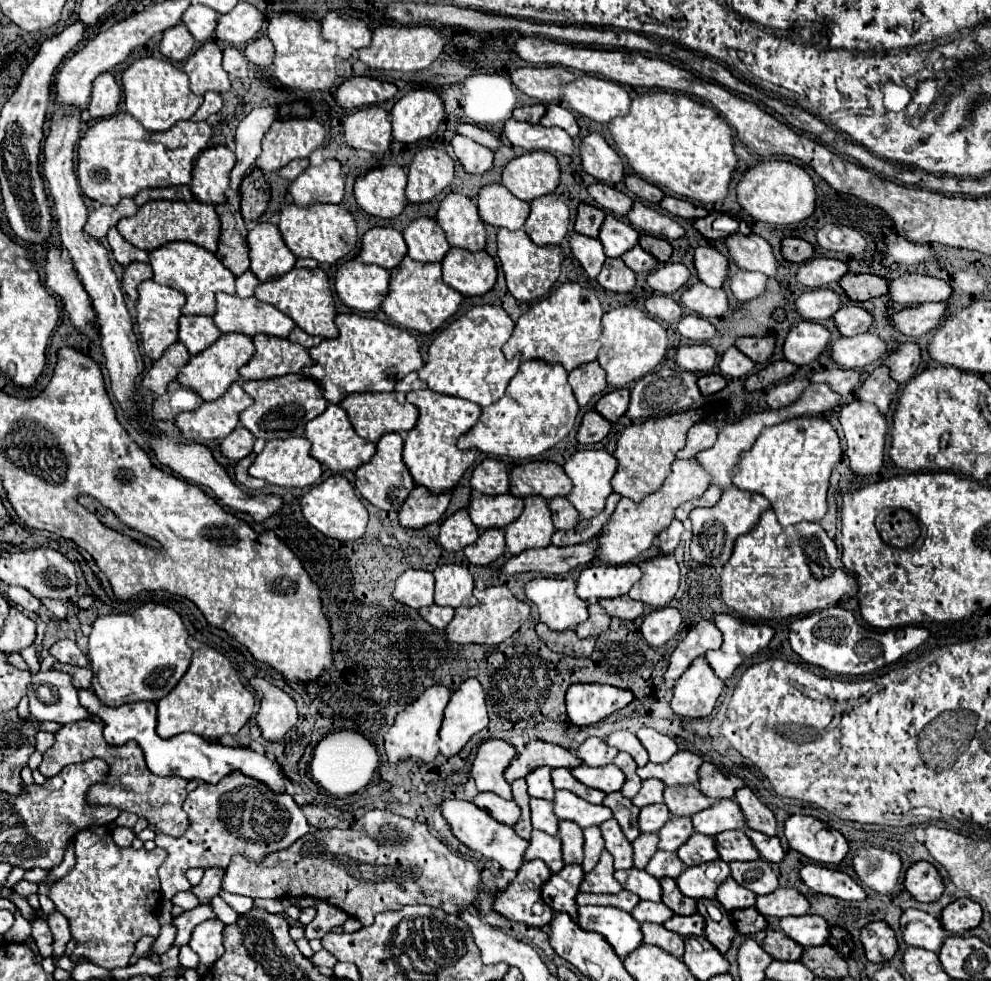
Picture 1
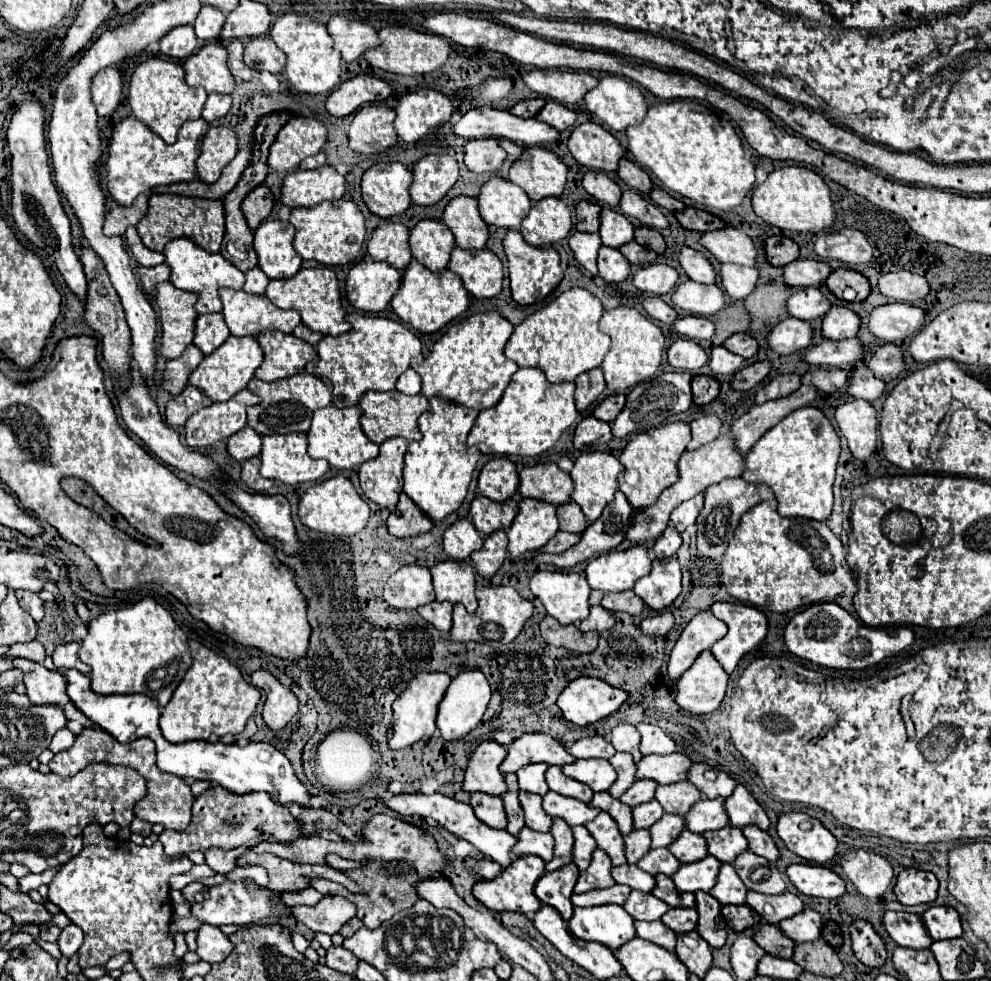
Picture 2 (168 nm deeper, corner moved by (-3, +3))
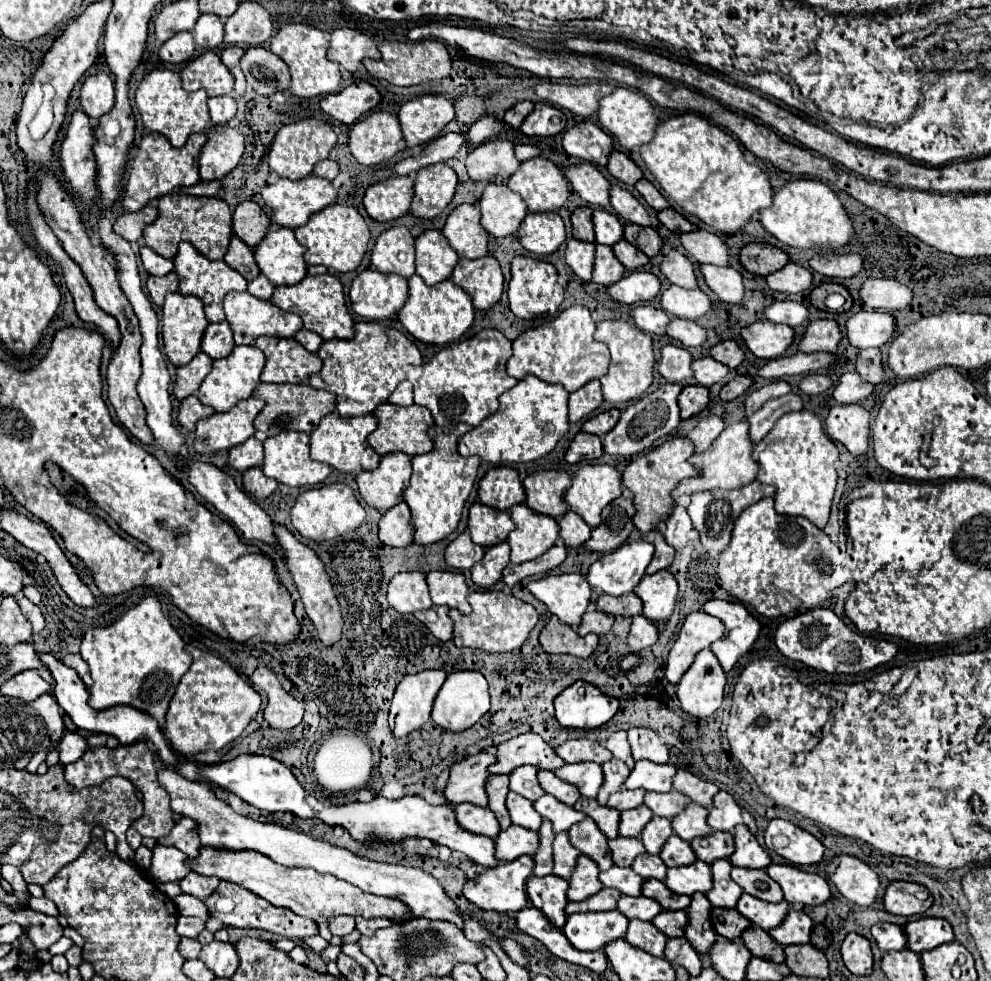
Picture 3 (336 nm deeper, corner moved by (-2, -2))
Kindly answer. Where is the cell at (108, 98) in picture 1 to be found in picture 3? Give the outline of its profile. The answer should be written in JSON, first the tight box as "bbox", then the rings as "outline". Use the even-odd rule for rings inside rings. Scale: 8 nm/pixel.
{"bbox":[79,73,115,117],"outline":[[[95,73],[85,79],[79,95],[81,107],[89,117],[101,117],[115,105],[115,81],[107,73]]]}

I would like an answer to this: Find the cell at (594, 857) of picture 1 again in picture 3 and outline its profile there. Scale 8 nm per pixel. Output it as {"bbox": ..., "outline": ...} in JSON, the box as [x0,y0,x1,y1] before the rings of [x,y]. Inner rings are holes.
{"bbox":[553,833,579,879],"outline":[[[557,833],[555,841],[553,841],[553,859],[555,859],[555,869],[553,873],[569,879],[573,875],[573,869],[577,865],[577,857],[579,857],[579,849],[573,849],[573,845],[569,843],[569,833]]]}

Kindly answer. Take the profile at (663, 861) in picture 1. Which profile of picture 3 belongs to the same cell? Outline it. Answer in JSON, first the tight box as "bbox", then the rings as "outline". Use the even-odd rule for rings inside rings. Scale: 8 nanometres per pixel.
{"bbox":[633,853,667,879],"outline":[[[643,853],[639,855],[635,861],[633,861],[633,871],[639,873],[643,879],[665,879],[667,875],[667,865],[663,863],[663,859],[659,855],[649,855],[649,853]]]}

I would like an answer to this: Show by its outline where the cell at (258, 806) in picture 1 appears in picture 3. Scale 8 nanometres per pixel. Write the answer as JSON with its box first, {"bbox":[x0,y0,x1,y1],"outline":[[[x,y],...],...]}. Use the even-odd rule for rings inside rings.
{"bbox":[172,893,209,922],"outline":[[[182,893],[174,897],[172,900],[177,907],[179,915],[201,917],[205,922],[209,919],[209,917],[207,917],[207,909],[205,909],[205,905],[203,905],[203,901],[197,899],[197,897]]]}

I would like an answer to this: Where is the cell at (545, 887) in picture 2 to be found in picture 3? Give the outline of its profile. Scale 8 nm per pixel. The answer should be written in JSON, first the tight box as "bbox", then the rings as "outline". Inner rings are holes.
{"bbox":[527,875,569,927],"outline":[[[547,875],[547,877],[531,877],[527,881],[527,895],[529,901],[545,913],[545,917],[555,925],[563,927],[567,921],[565,915],[565,905],[567,905],[567,889],[569,883],[557,875]]]}

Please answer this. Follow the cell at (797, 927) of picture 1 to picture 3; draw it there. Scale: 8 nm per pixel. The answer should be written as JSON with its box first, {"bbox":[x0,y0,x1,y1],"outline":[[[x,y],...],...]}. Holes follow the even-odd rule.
{"bbox":[769,909,813,947],"outline":[[[791,909],[785,917],[785,923],[781,923],[773,931],[769,931],[769,935],[775,937],[775,941],[779,945],[787,947],[787,945],[793,945],[793,943],[809,943],[811,929],[813,929],[811,917],[801,913],[801,911]]]}

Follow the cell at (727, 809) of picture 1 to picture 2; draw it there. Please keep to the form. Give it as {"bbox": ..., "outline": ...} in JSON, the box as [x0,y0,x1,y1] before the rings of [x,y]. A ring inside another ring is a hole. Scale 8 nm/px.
{"bbox":[684,798,728,834],"outline":[[[702,798],[698,800],[690,812],[684,816],[686,830],[694,834],[704,834],[708,830],[720,830],[728,824],[728,816],[724,810],[724,800],[722,798]]]}

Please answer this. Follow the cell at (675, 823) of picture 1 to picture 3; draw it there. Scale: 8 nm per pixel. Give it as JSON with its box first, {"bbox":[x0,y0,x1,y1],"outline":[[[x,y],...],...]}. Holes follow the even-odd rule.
{"bbox":[641,817,673,853],"outline":[[[653,817],[649,821],[649,825],[643,829],[641,833],[641,841],[647,849],[647,853],[661,853],[665,841],[673,835],[671,829],[671,821],[669,819],[661,819],[661,817]]]}

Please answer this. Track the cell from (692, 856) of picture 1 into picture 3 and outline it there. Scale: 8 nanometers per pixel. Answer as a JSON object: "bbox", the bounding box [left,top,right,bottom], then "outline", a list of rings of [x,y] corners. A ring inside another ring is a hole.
{"bbox":[659,835,695,867],"outline":[[[671,835],[669,841],[665,843],[665,847],[661,849],[659,855],[667,867],[681,867],[681,865],[689,865],[691,861],[695,861],[695,853],[691,849],[691,845],[687,841],[683,841],[677,835]]]}

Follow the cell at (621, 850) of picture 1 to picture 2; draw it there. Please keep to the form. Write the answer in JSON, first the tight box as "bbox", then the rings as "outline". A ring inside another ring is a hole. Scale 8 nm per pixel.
{"bbox":[584,812,626,866],"outline":[[[600,812],[594,820],[590,820],[590,824],[584,824],[584,826],[592,834],[592,838],[596,840],[598,848],[602,848],[610,856],[612,866],[626,864],[622,834],[618,832],[614,820],[606,812]]]}

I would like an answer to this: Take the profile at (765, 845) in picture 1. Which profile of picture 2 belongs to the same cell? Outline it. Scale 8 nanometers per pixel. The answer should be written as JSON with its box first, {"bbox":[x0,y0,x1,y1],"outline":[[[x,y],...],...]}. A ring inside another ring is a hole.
{"bbox":[742,824,778,862],"outline":[[[752,824],[752,826],[742,828],[742,832],[744,832],[746,840],[748,840],[748,850],[750,852],[754,852],[758,856],[764,856],[770,862],[778,860],[778,848],[776,848],[772,838],[764,830],[760,830],[758,826]]]}

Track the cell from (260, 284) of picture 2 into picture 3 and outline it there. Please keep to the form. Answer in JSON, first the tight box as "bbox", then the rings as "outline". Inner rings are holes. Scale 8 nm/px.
{"bbox":[247,275,275,299],"outline":[[[265,275],[255,277],[255,279],[249,283],[249,287],[247,287],[247,291],[249,291],[253,297],[259,297],[259,299],[269,299],[269,297],[273,295],[273,289],[275,289],[275,285],[273,285],[271,281],[267,281]]]}

